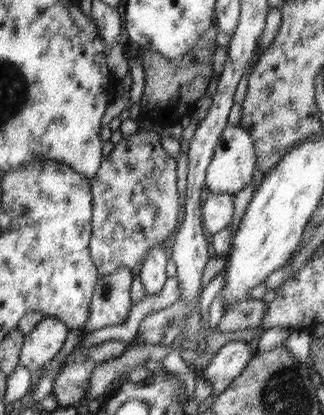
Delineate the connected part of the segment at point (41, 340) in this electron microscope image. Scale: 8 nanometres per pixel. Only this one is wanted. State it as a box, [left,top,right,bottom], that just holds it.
[19,317,69,372]

